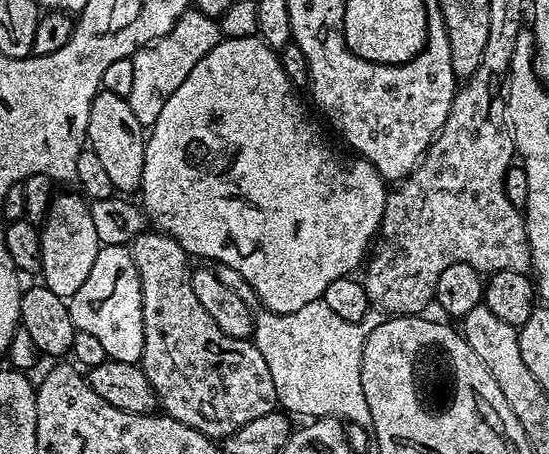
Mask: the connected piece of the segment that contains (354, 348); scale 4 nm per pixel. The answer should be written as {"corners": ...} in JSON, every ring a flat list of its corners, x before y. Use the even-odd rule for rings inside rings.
{"corners":[[242,277,228,278,225,279,225,286,240,295,240,298,244,299,245,305,254,313,252,342,268,363,273,385,276,386,278,403,287,413,302,414,306,416,304,418,337,416,347,423,356,424,367,431,372,430,372,414,367,408,363,383,360,382,362,363,358,361,358,352,363,352,363,346,372,330,376,330,377,326,382,325,386,319,381,311,371,310,360,323,344,322,344,318,337,317,337,313,333,313,329,309,325,300,317,300,292,314,280,315,278,312,269,311,262,306,262,299,246,279]]}

